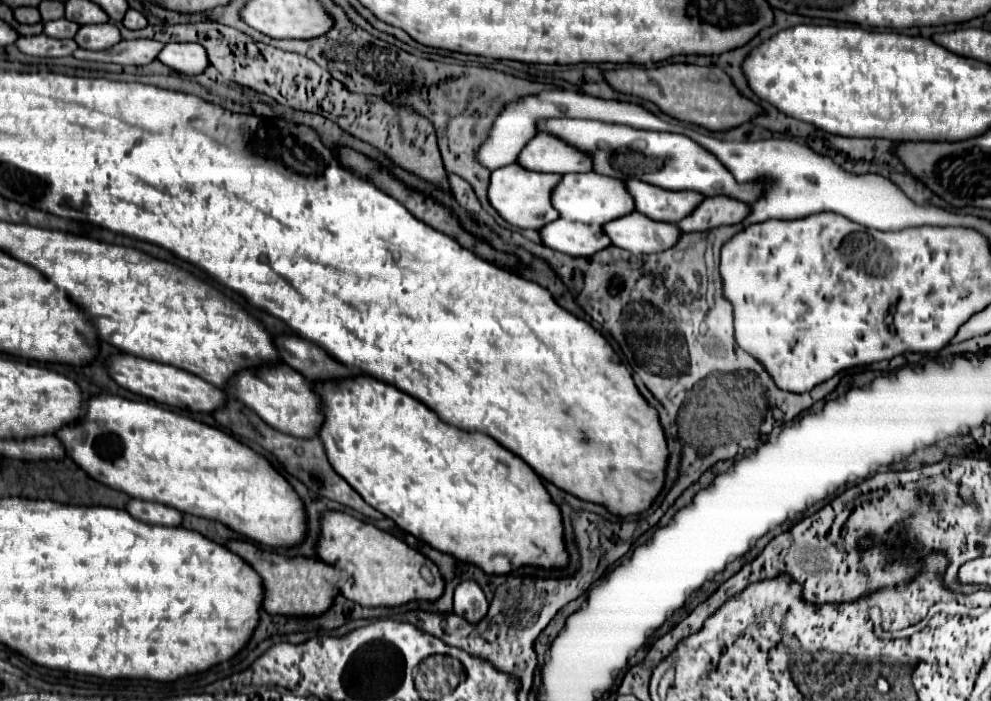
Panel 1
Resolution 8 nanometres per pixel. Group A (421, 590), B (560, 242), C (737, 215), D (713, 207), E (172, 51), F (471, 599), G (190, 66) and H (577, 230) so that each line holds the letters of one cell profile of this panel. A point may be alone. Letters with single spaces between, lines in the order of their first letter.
A
B H
C D
E G
F

